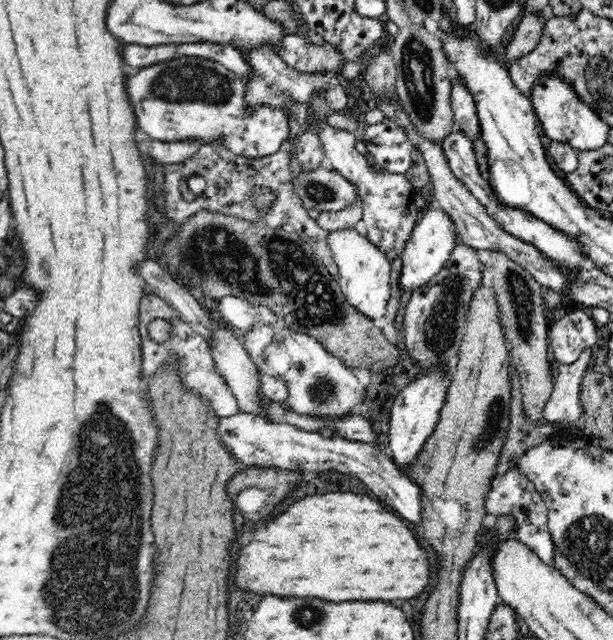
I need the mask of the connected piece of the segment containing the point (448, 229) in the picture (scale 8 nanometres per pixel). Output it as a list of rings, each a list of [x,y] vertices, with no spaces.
[[[432,200],[429,206],[423,207],[420,218],[413,228],[411,238],[406,242],[402,254],[400,287],[411,291],[413,287],[424,286],[432,275],[439,274],[447,264],[451,252],[456,248],[457,232],[453,220]]]

